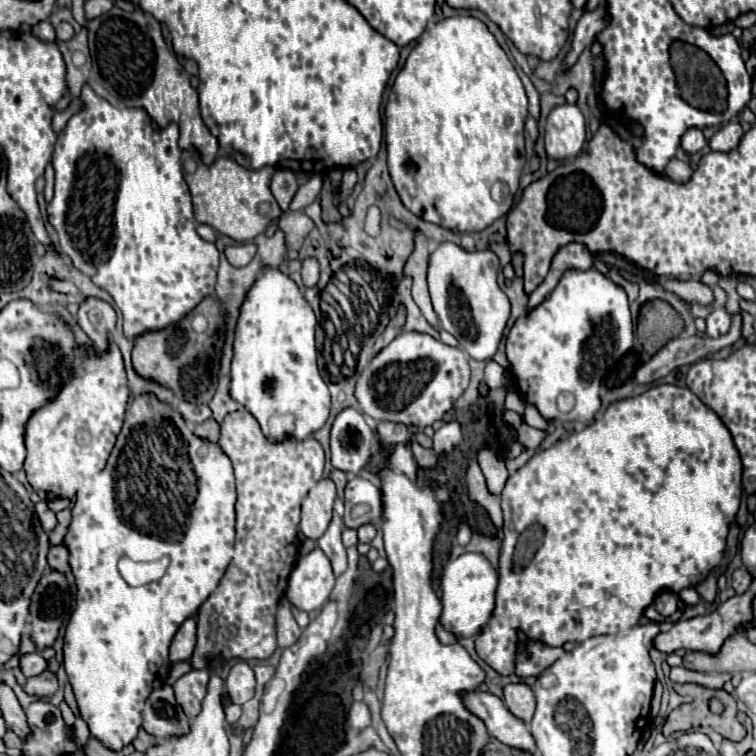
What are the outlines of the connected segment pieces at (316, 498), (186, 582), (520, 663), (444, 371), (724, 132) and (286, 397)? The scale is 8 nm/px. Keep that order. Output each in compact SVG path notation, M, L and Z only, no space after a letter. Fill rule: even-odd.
M320 480L304 498L300 528L306 538L317 541L332 520L336 486L332 480Z
M136 396L126 410L122 432L118 434L106 468L80 486L72 508L72 522L64 536L64 544L70 552L70 568L78 586L76 610L70 616L64 636L64 668L90 734L114 752L122 750L138 736L142 706L152 692L154 680L168 676L168 646L172 636L216 590L234 554L236 488L230 458L218 444L196 438L192 432L188 440L188 428L184 426L184 418L172 406L158 402L154 396ZM122 554L134 554L134 558L140 560L170 556L170 566L160 580L132 588L118 572Z
M520 642L516 652L516 676L540 676L548 666L552 666L564 654L562 648L548 648L542 642Z
M400 332L376 354L356 382L356 400L362 412L378 422L402 422L406 426L432 426L442 420L470 382L468 356L462 348L448 346L424 332Z
M728 122L728 124L724 124L724 126L710 138L708 146L710 146L710 150L728 152L728 150L732 150L732 148L738 146L742 134L744 134L744 130L740 128L740 124L736 124L736 122Z
M278 268L266 270L252 288L246 292L246 298L238 310L238 320L234 328L234 358L232 358L232 382L230 396L240 402L262 426L262 432L270 436L270 422L280 416L292 416L294 438L302 440L320 430L330 414L330 392L318 367L316 350L316 326L318 318L300 292L298 284L280 272Z

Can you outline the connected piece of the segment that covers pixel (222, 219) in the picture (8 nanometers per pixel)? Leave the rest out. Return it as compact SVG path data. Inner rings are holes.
M184 150L182 152L182 166L184 178L188 182L194 206L194 218L202 224L212 226L216 232L236 240L236 242L250 242L258 234L262 234L270 226L270 218L258 216L260 202L272 202L274 196L270 192L270 180L274 168L264 166L262 170L246 170L230 158L218 158L214 164L202 164L198 152ZM194 164L194 170L192 170Z

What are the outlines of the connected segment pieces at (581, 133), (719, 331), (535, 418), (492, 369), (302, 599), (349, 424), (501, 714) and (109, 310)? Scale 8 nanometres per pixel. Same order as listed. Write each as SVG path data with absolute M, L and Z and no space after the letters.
M576 104L556 106L544 126L544 144L548 158L566 160L574 158L586 140L586 124Z
M716 286L713 289L714 303L712 305L712 312L710 316L706 318L706 334L710 338L718 338L718 336L724 336L728 330L730 330L730 324L732 324L732 318L730 314L725 310L725 303L727 301L726 292Z
M528 404L526 410L524 410L524 422L532 428L546 428L548 426L548 422L542 418L542 414L532 404Z
M493 360L487 363L484 372L484 383L489 389L501 387L503 385L504 376L504 368Z
M314 548L310 554L302 556L288 580L286 598L304 612L320 610L334 588L334 574L326 554Z
M356 408L342 410L336 416L330 434L332 466L342 472L358 474L368 464L372 438L374 430Z
M476 690L470 694L464 694L464 704L472 714L476 714L486 722L488 734L492 738L500 740L510 748L536 754L536 744L530 730L524 726L522 720L510 714L510 710L504 706L500 698L496 698L490 692Z
M96 298L84 300L78 310L78 324L100 352L108 352L110 336L116 330L116 312L110 304Z

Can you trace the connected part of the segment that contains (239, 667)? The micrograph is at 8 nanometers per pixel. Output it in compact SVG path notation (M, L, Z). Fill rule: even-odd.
M236 662L232 666L232 672L226 678L226 688L228 696L234 704L244 704L254 696L254 672L246 662Z

